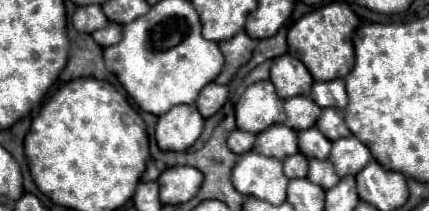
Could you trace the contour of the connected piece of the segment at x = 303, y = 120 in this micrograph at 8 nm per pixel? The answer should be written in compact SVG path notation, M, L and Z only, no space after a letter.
M293 96L285 100L285 124L293 130L311 128L315 120L321 116L321 108L309 96Z

